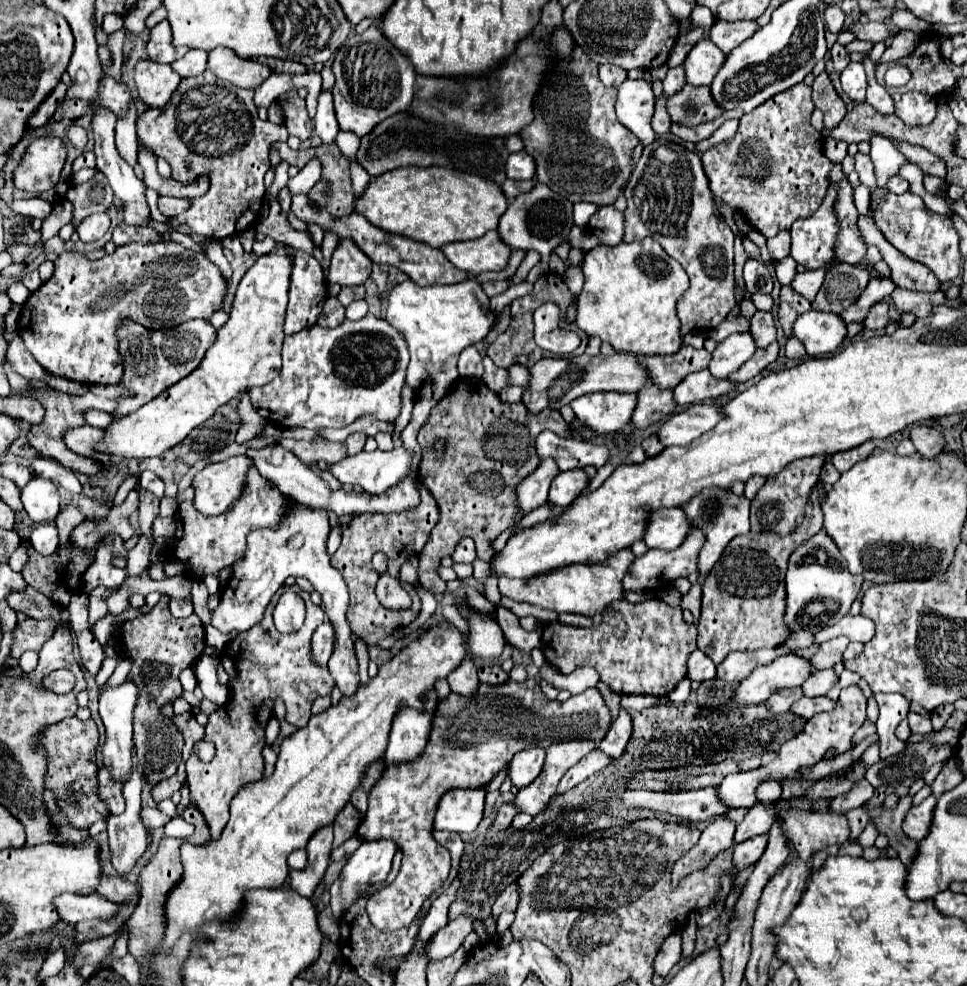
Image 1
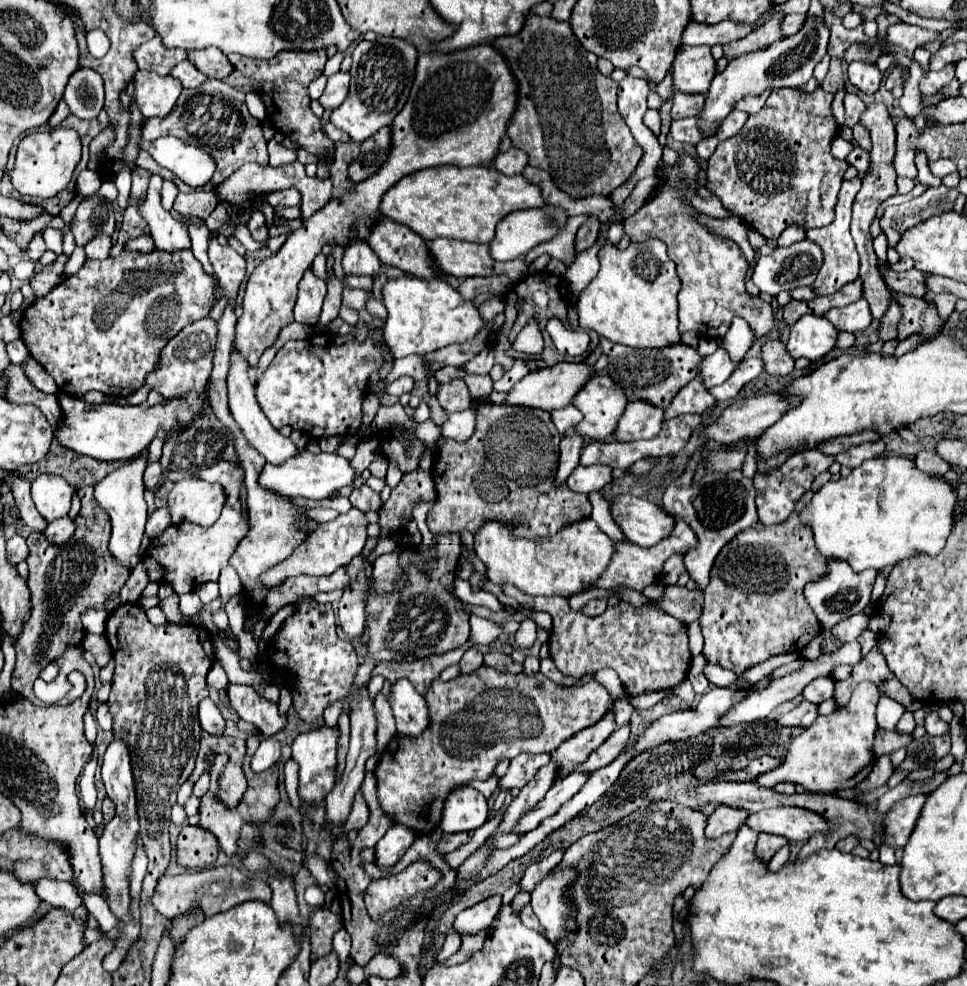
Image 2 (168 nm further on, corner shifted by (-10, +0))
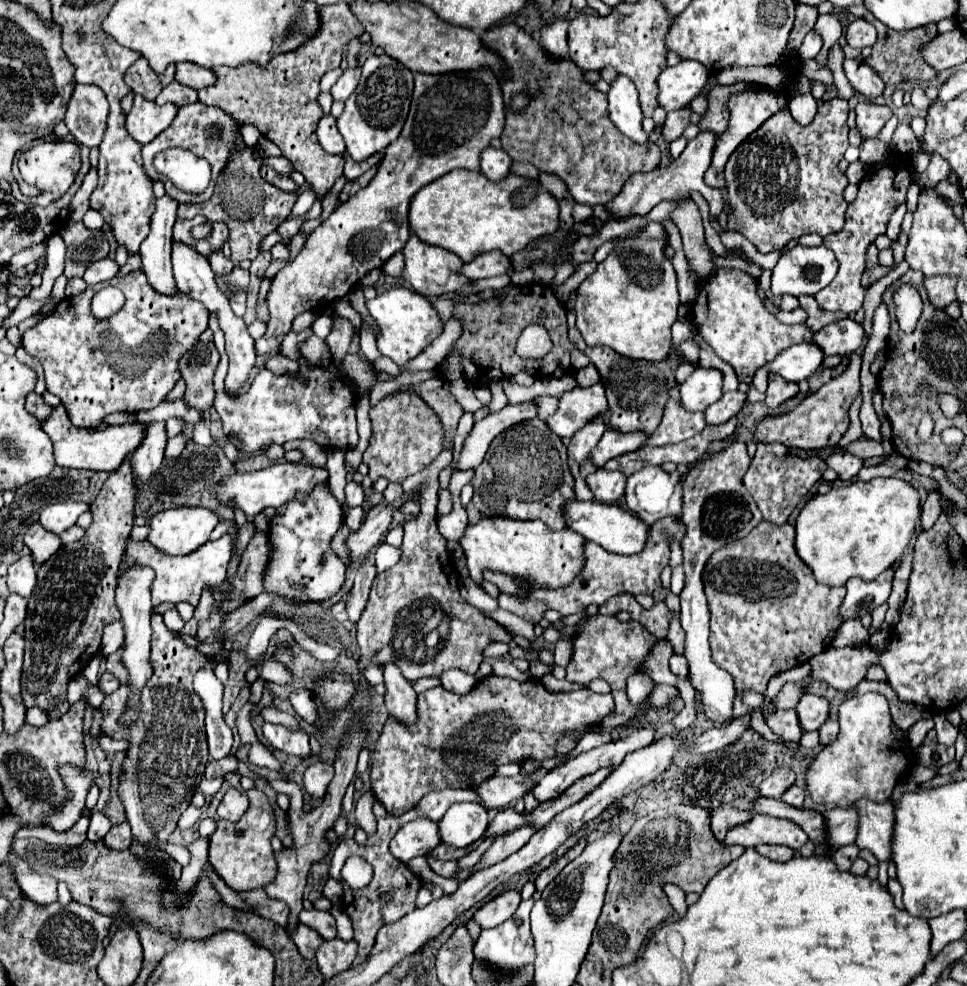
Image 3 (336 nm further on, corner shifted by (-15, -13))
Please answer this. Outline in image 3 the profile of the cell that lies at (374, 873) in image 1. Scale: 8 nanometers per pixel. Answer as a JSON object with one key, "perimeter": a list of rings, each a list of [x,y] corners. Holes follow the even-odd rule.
{"perimeter":[[[412,820],[404,824],[390,842],[390,852],[396,860],[408,862],[416,856],[426,856],[432,848],[440,844],[438,824],[432,820]]]}

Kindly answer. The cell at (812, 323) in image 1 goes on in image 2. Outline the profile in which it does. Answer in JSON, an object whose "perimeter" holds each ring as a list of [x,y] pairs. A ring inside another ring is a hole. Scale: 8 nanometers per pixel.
{"perimeter":[[[803,315],[791,327],[787,353],[793,359],[807,357],[809,361],[817,361],[835,347],[835,339],[837,339],[837,329],[825,317]]]}

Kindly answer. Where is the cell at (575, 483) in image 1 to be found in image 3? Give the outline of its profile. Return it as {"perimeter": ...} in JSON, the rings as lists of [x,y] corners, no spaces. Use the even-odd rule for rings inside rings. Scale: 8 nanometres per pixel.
{"perimeter":[[[604,468],[592,472],[586,476],[588,488],[594,492],[594,498],[598,502],[618,502],[624,496],[626,488],[626,476],[622,472],[608,472]]]}

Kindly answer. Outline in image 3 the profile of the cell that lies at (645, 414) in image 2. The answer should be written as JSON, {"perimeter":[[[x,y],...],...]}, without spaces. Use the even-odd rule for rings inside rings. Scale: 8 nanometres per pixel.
{"perimeter":[[[606,428],[600,444],[592,450],[592,460],[598,468],[602,468],[606,464],[606,460],[616,458],[620,454],[638,450],[640,446],[644,446],[644,442],[648,440],[646,432],[620,432],[614,428]]]}

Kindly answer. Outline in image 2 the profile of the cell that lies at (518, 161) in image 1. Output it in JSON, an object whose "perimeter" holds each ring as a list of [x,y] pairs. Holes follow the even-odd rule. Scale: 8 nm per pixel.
{"perimeter":[[[511,147],[509,151],[499,151],[493,159],[493,167],[503,175],[519,175],[523,173],[525,165],[527,165],[527,155],[517,147]]]}

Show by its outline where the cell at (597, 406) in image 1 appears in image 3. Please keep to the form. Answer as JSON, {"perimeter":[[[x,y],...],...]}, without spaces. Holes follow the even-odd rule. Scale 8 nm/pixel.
{"perimeter":[[[594,384],[588,388],[574,388],[560,398],[558,412],[548,420],[548,426],[560,438],[572,438],[580,428],[584,428],[592,418],[606,416],[608,400],[602,384]]]}

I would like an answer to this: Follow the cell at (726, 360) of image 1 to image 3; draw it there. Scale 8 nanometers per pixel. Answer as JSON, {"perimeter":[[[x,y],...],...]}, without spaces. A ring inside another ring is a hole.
{"perimeter":[[[698,366],[694,374],[680,386],[680,398],[684,408],[690,408],[692,412],[706,410],[724,394],[722,382],[724,378],[718,368]]]}

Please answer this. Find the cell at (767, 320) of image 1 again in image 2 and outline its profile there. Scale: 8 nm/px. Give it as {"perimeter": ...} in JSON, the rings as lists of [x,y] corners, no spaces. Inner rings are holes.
{"perimeter":[[[767,339],[763,345],[763,363],[765,371],[769,375],[785,376],[789,375],[795,366],[795,361],[787,353],[785,345],[779,339]]]}

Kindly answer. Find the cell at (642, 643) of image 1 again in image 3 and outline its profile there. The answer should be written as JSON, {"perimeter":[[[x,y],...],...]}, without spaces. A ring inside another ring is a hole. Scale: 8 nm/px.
{"perimeter":[[[588,616],[578,622],[578,632],[572,636],[574,654],[566,668],[566,680],[588,686],[590,680],[602,678],[610,684],[612,690],[626,690],[626,680],[642,670],[648,654],[656,644],[658,638],[636,620],[618,622],[614,616]]]}

